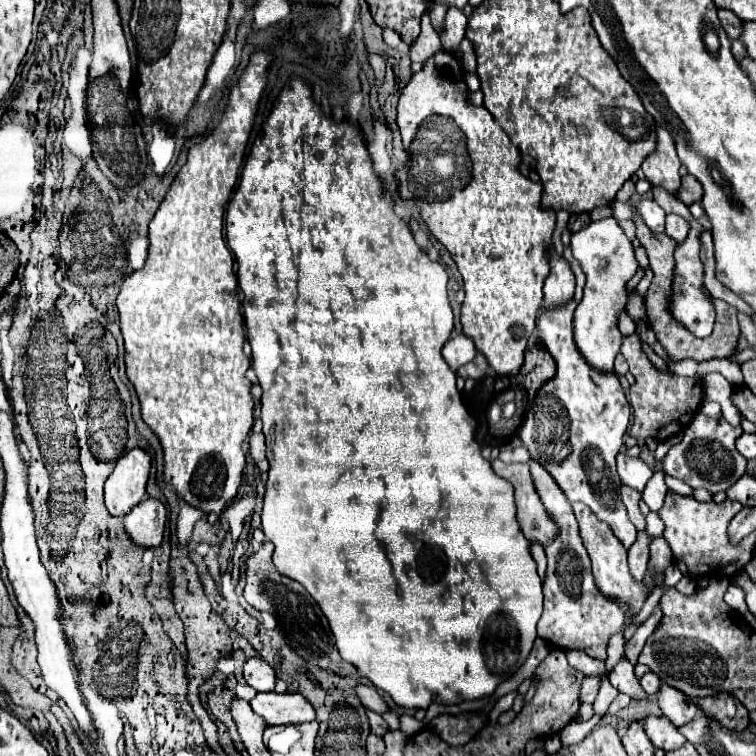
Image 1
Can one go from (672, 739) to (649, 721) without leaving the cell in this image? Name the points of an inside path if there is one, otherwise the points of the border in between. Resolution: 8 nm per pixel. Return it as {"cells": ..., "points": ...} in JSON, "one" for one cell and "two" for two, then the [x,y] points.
{"cells":"one","points":[[662,727]]}

